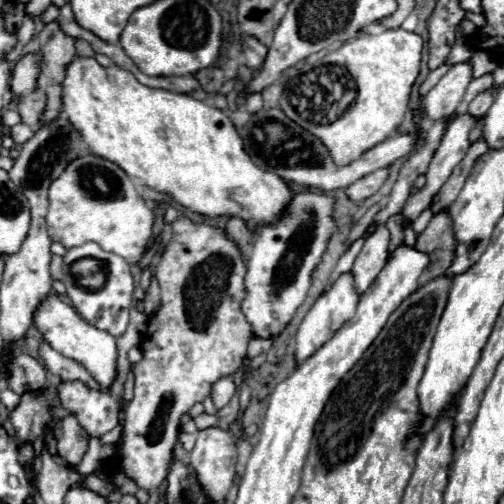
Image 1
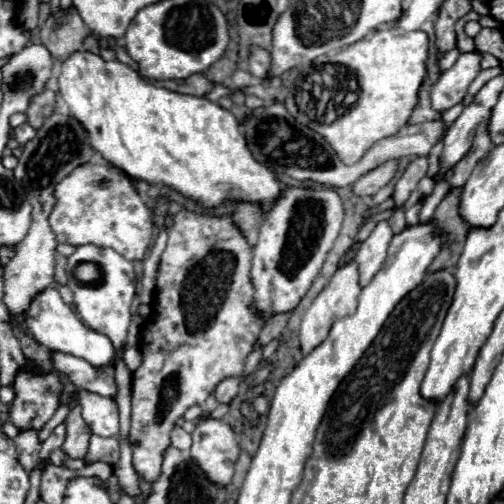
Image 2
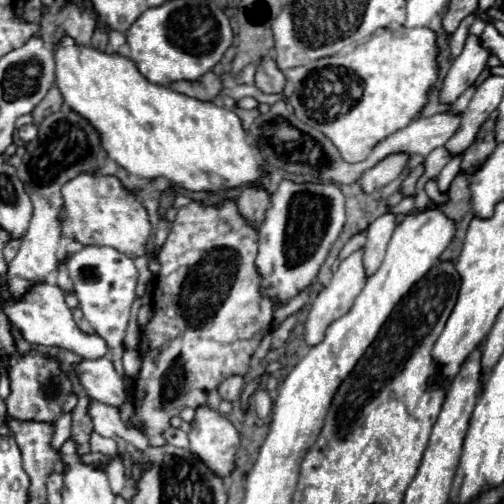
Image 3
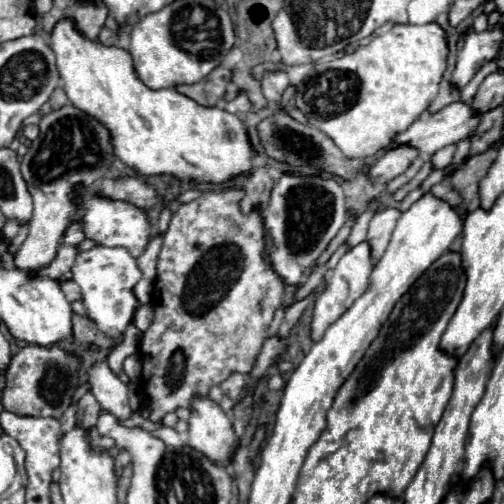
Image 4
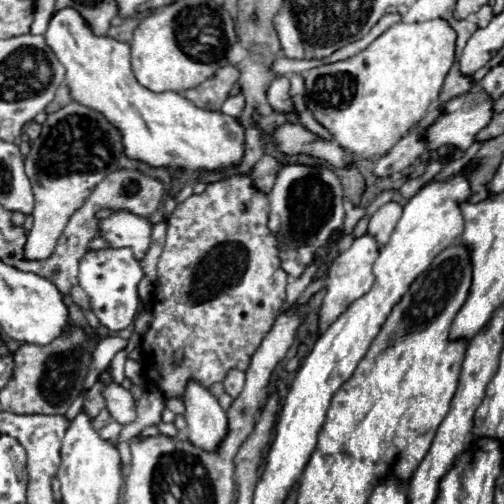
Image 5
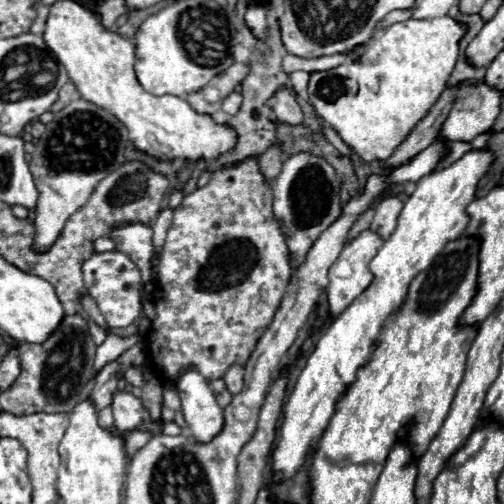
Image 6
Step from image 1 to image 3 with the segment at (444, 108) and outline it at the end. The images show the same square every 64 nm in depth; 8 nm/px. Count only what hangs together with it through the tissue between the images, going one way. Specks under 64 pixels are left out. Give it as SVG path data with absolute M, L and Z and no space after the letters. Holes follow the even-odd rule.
M470 34L462 54L454 60L448 76L444 78L444 86L440 90L440 100L446 104L456 102L456 98L478 78L478 74L486 68L490 50L482 46L482 38Z

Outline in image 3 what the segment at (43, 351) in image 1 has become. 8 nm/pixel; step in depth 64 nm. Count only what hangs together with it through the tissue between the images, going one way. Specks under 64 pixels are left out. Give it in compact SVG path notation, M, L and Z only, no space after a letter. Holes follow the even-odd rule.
M108 358L100 360L82 360L76 368L80 384L84 386L86 394L102 404L110 404L120 410L126 402L126 388L122 378L116 374L112 362Z

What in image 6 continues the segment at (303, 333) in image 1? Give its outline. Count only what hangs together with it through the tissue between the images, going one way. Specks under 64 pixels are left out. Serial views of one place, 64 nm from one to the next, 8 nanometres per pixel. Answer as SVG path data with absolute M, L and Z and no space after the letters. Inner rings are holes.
M364 230L350 244L344 246L344 250L338 256L338 260L330 266L330 272L328 272L328 278L330 278L330 284L328 284L328 304L330 304L330 314L332 316L338 316L340 312L344 312L344 308L360 292L364 292L368 288L368 284L372 282L372 272L368 268L368 262L374 258L374 254L378 252L380 244L384 244L382 236L378 236L372 230Z

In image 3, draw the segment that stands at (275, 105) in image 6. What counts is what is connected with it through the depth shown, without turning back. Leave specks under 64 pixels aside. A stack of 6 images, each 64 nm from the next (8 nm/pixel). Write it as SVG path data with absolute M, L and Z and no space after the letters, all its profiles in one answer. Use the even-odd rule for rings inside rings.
M264 58L256 70L256 86L264 94L282 94L286 86L286 76L282 70L276 66L272 58Z

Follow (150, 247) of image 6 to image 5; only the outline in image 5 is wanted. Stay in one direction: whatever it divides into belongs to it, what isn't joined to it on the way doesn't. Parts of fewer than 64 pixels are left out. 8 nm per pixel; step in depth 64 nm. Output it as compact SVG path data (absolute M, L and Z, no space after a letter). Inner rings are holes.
M102 210L96 216L100 220L100 236L104 236L112 248L130 248L136 260L146 256L152 234L152 226L146 218L112 210Z

